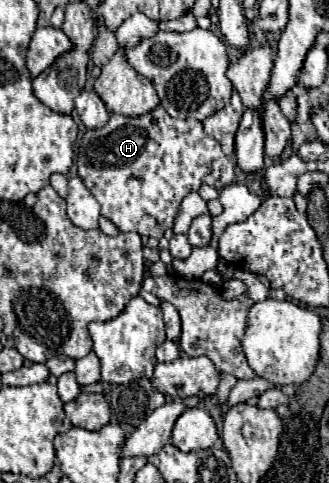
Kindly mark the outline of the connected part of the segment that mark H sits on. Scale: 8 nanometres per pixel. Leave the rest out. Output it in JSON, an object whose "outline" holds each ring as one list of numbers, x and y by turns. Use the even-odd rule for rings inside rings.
{"outline":[[162,106,154,108,142,116,122,116,110,114,106,126,96,130,86,130,76,146,76,174,82,178,84,186,92,192,102,208,102,216,116,224,120,232,136,232,140,236,152,236,160,240,168,228,174,226,178,216,180,200,190,192,198,190,202,184,208,184,216,190,232,184,234,180,234,164,222,152,220,144,208,136,202,128,200,120,180,120,172,118]]}

